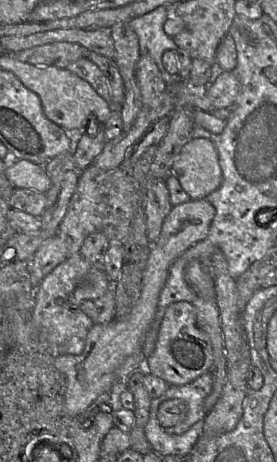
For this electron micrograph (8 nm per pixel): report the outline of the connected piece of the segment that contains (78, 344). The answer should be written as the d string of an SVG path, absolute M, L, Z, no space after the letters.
M81 253L69 255L65 261L56 266L36 286L35 307L33 322L42 333L42 340L47 344L53 354L79 355L85 348L85 340L89 330L94 325L91 318L82 311L81 305L87 301L94 301L102 297L110 289L110 279L101 267L96 267Z

